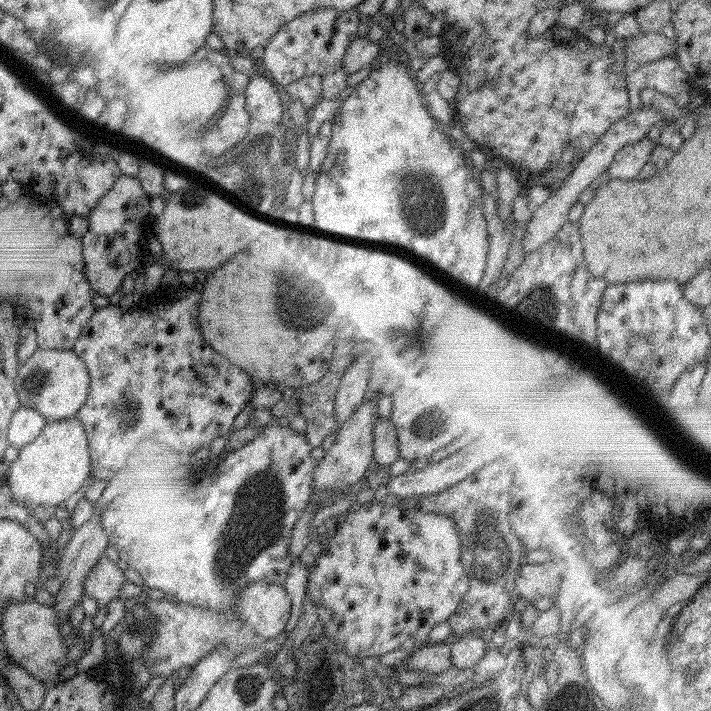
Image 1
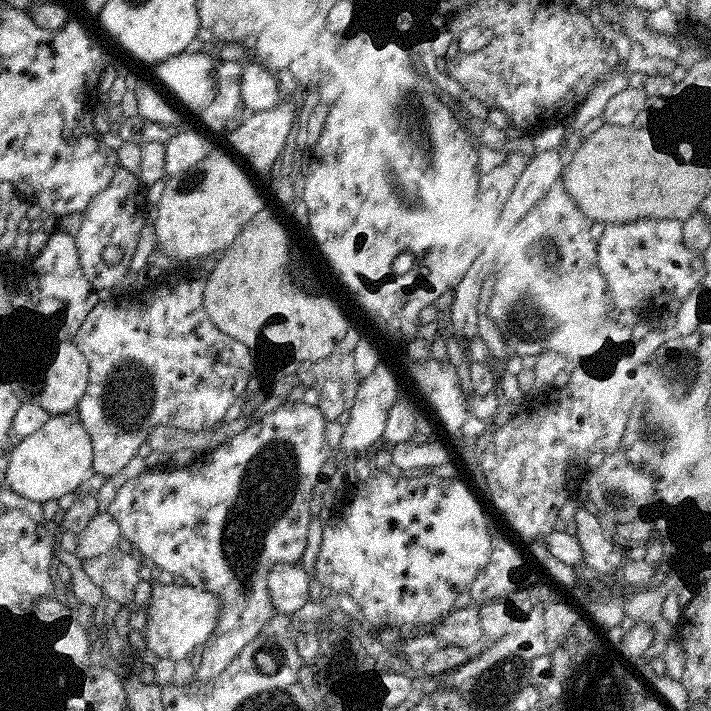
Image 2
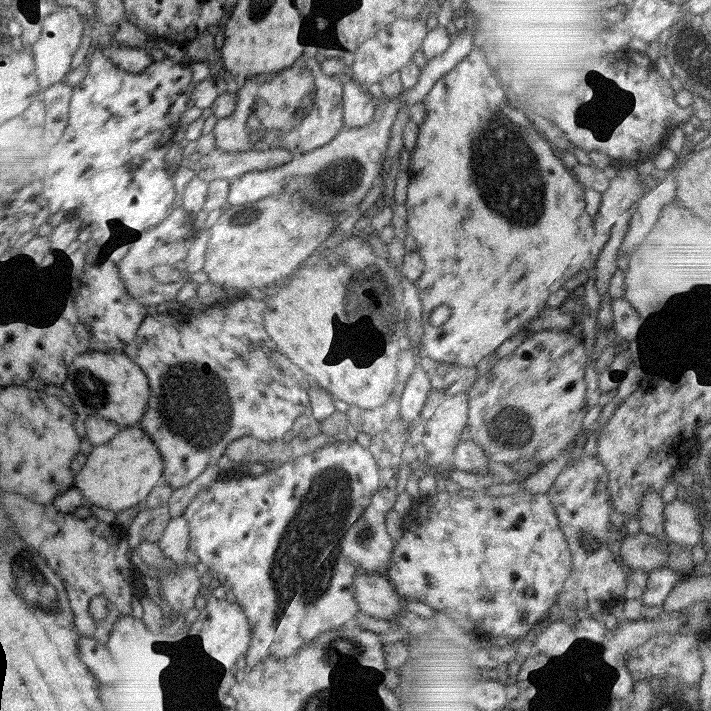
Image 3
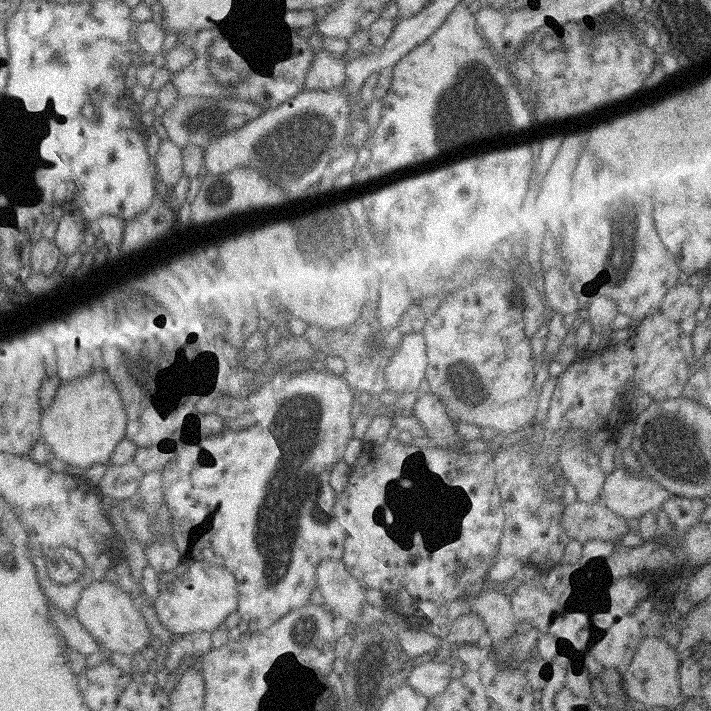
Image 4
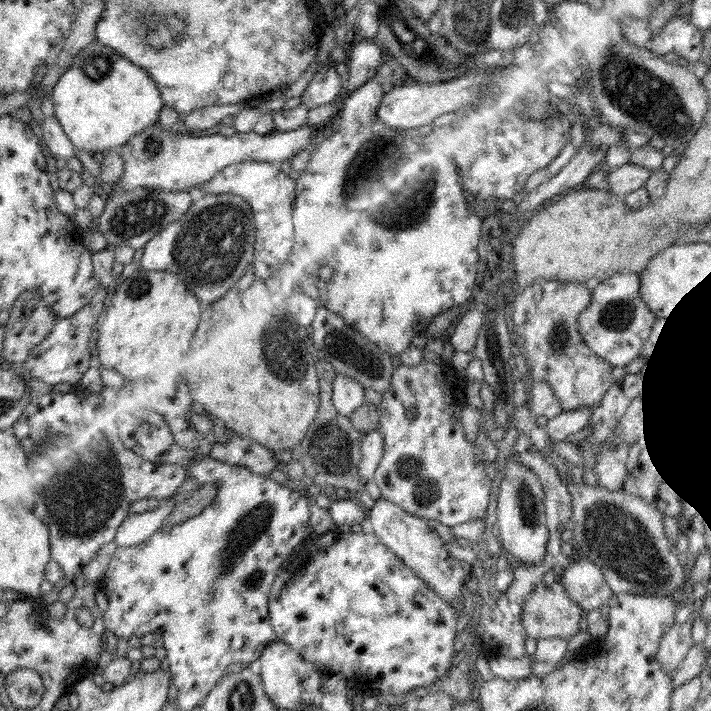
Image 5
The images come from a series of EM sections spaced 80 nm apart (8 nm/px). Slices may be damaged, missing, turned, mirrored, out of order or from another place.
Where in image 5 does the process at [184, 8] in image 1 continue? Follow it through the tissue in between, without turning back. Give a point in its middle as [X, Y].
[107, 96]

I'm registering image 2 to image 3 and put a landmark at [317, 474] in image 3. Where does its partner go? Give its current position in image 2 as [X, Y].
[255, 450]

